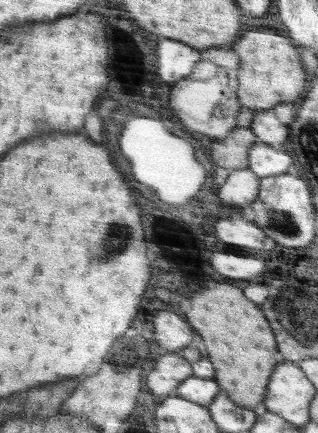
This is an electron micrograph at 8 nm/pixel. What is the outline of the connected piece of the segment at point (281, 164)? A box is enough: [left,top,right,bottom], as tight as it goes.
[249,144,292,178]

